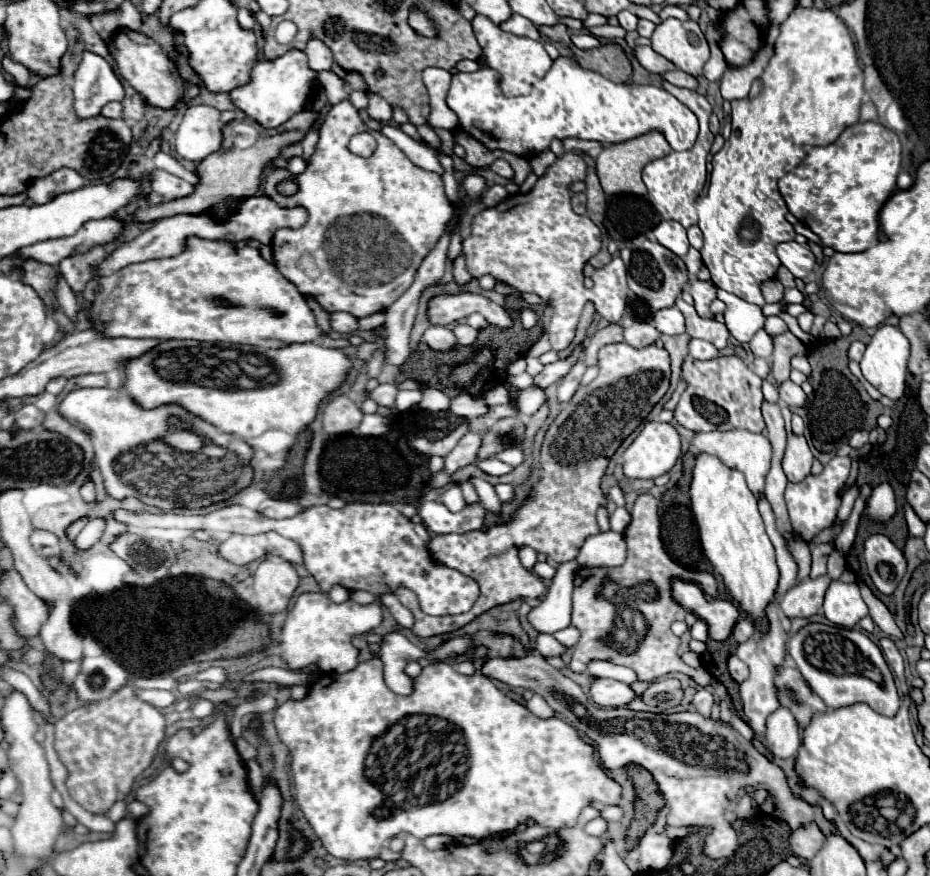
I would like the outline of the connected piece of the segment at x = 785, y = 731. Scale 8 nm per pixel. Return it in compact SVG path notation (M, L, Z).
M786 707L770 713L766 719L766 747L774 757L794 757L800 747L800 729Z

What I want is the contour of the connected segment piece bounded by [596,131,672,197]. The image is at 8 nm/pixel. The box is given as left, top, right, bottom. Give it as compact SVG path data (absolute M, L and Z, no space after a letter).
M652 131L646 133L642 137L636 139L628 139L626 143L618 143L618 145L608 145L602 149L602 153L596 157L596 175L600 179L600 187L604 191L604 195L620 195L620 193L632 193L632 195L646 195L646 187L640 179L640 173L644 169L644 165L648 165L654 159L660 159L664 155L668 155L672 149L666 143L666 139Z

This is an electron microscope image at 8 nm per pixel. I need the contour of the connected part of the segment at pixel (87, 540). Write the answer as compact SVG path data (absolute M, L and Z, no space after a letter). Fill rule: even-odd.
M94 519L94 521L90 521L90 523L86 523L86 527L82 529L82 533L76 537L76 547L80 547L80 549L88 549L88 547L92 547L98 539L100 539L100 535L102 535L102 531L104 531L104 519Z

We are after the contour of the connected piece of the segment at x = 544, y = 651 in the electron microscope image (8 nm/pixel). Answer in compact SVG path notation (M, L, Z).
M540 633L536 637L536 651L540 655L544 655L544 657L558 657L558 655L562 655L566 651L566 647L560 645L552 635L542 635Z

